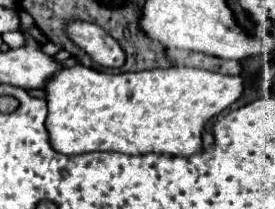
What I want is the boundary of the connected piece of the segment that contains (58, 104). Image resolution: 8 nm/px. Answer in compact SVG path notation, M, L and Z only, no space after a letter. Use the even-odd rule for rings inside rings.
M76 65L56 73L44 89L48 93L50 141L64 155L118 151L190 157L202 151L204 125L242 95L242 77L190 67L114 75Z

